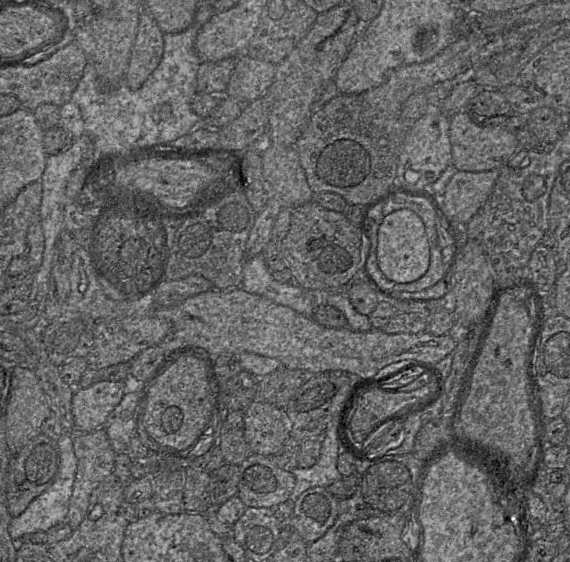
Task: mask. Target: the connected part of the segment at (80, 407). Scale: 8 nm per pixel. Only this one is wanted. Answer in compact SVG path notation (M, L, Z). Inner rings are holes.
M101 380L87 388L75 388L72 397L73 435L102 428L129 388L129 381L109 380Z

